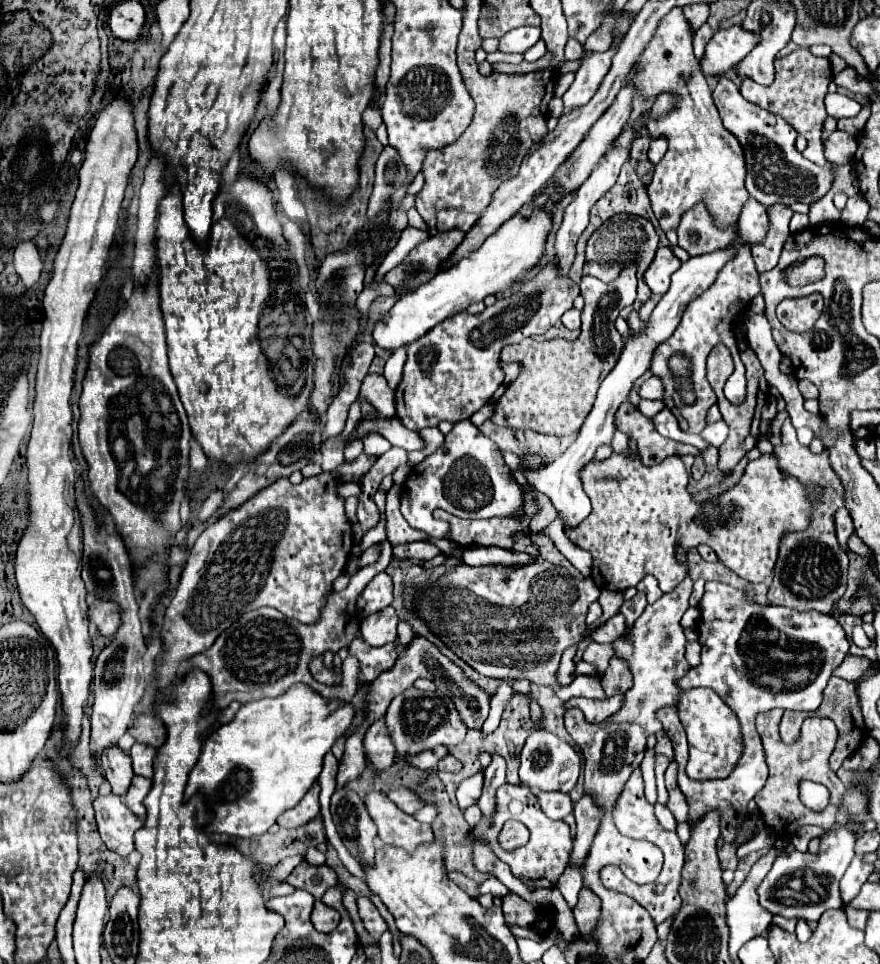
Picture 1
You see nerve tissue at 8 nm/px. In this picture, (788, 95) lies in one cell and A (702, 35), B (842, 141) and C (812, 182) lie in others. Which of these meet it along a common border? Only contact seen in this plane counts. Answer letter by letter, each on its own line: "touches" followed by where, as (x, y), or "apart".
A: apart
B: touches (824, 153)
C: touches (768, 111)

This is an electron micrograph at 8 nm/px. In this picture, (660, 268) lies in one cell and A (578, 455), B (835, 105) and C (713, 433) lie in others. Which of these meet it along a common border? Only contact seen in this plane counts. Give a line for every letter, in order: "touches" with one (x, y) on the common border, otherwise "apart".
A: touches (669, 281)
B: apart
C: apart

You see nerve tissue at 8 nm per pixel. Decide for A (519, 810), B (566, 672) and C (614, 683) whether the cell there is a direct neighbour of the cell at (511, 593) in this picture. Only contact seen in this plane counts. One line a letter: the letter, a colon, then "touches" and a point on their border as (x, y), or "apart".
A: apart
B: touches (559, 667)
C: touches (602, 687)

